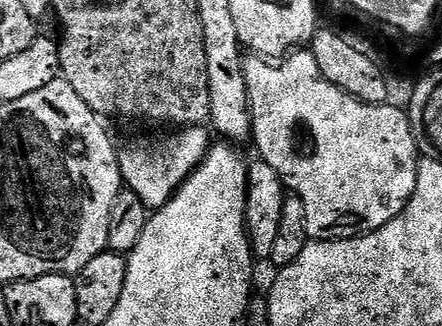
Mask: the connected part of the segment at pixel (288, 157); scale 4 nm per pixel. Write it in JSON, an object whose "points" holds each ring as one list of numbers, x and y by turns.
{"points":[[296,50,278,62,268,62,264,57,254,54,248,55,243,62,243,74,251,107,251,134,254,147,259,147,258,155,261,159,269,162,269,166,273,166,273,170,277,170,277,174,283,179,283,187,301,198,301,202,305,206,307,235,311,240,352,240,355,236,365,235,366,232,381,230,381,226,393,222,393,218,397,218,397,214,401,214,401,210,405,210,405,206,417,186,417,166,421,153,415,144,411,117,404,109,402,112,401,109,394,108,394,103,391,102,367,104,355,96,350,96,345,90,333,86,333,82,329,82,323,77,317,66,317,58,313,58,313,54,309,50]]}

